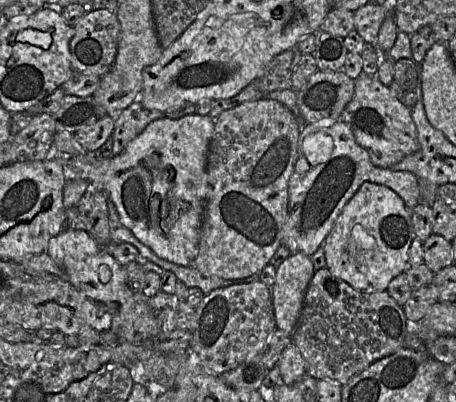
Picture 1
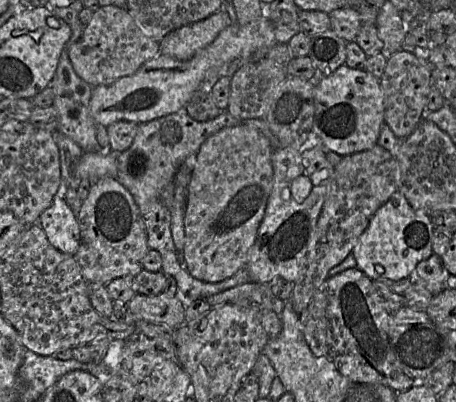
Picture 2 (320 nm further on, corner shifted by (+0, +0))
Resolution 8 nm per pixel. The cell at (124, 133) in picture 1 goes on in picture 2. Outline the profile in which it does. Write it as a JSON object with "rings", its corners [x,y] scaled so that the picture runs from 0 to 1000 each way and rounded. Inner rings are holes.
{"rings":[[[399,266],[384,281],[300,308],[300,331],[287,363],[263,381],[252,381],[257,400],[254,443],[287,480],[307,522],[322,575],[322,607],[329,619],[344,622],[353,632],[353,674],[386,694],[388,729],[384,739],[390,739],[401,751],[404,764],[410,766],[430,744],[452,741],[550,701],[539,664],[531,664],[507,689],[474,704],[430,694],[412,677],[397,654],[397,649],[406,649],[401,629],[399,634],[390,629],[379,600],[375,535],[357,498],[357,478],[360,468],[379,453],[390,418],[404,400],[423,396],[450,348],[489,318],[526,308],[548,311],[588,343],[599,371],[621,368],[586,306],[575,294],[520,299],[498,274],[487,274],[465,299],[430,301],[414,289],[408,269]]]}

